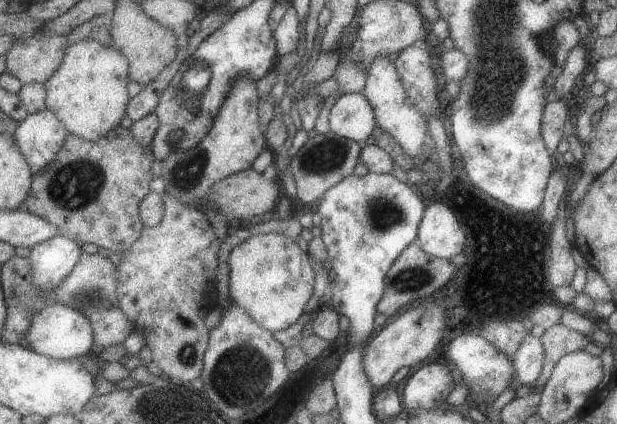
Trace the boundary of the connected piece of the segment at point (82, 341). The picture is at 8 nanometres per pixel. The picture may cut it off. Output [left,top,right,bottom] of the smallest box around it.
[24,304,92,360]

